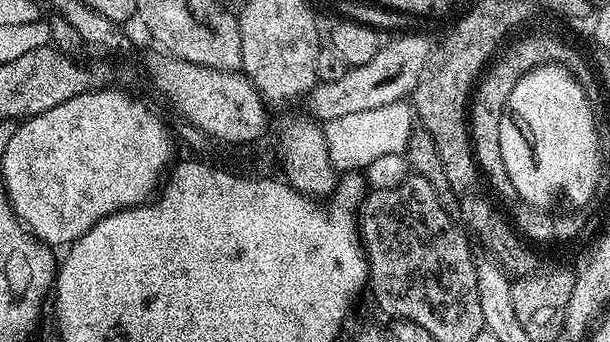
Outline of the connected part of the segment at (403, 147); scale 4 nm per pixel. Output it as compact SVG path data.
M397 100L364 114L348 114L345 118L325 121L324 131L330 160L339 173L345 174L365 170L376 158L386 154L405 153L416 132L416 117L413 107L406 100Z

